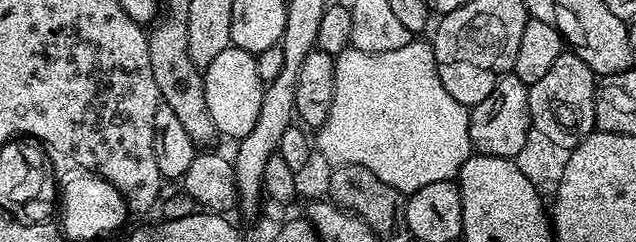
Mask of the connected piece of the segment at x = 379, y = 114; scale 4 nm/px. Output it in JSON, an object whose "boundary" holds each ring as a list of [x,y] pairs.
{"boundary":[[[413,41],[402,45],[402,49],[390,49],[390,53],[362,53],[349,45],[343,52],[335,56],[335,60],[336,76],[334,77],[334,97],[330,105],[330,113],[324,124],[318,129],[317,135],[320,136],[317,139],[315,136],[314,139],[314,147],[319,158],[321,155],[328,165],[362,165],[366,169],[370,169],[370,173],[374,173],[374,177],[379,177],[381,181],[386,181],[386,185],[390,185],[402,193],[411,193],[426,185],[434,185],[434,181],[452,181],[459,176],[462,165],[474,153],[470,141],[469,108],[463,107],[461,103],[454,101],[454,97],[450,97],[450,93],[446,93],[446,85],[442,85],[442,81],[438,77],[438,65],[432,52],[431,42]]]}

